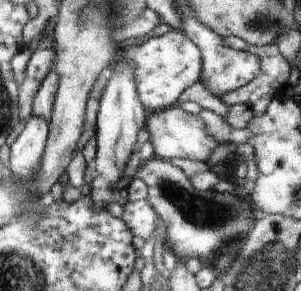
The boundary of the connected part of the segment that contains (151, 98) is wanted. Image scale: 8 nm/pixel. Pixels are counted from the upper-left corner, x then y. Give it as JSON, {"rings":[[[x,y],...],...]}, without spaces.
{"rings":[[[170,30],[161,35],[150,35],[124,51],[124,59],[134,65],[136,89],[147,113],[164,111],[176,103],[180,93],[200,79],[200,51],[184,31]]]}

